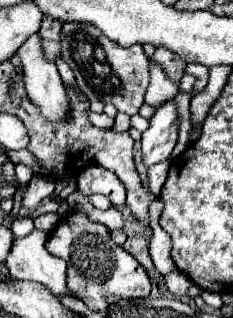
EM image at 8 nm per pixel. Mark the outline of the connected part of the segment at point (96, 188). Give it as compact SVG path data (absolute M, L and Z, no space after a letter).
M88 165L80 171L78 191L82 195L106 195L114 207L120 207L126 201L126 187L122 187L122 181L110 169L104 169L100 165Z

